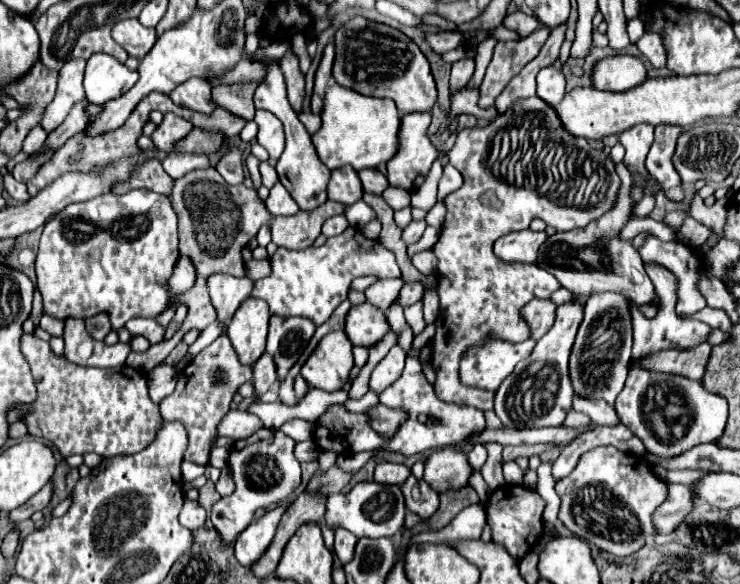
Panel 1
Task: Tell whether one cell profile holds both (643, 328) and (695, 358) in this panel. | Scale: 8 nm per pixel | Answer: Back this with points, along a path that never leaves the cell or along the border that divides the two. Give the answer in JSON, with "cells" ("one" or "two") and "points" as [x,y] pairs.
{"cells":"two","points":[[638,361],[653,356],[657,352],[670,349],[687,351],[708,342]]}

